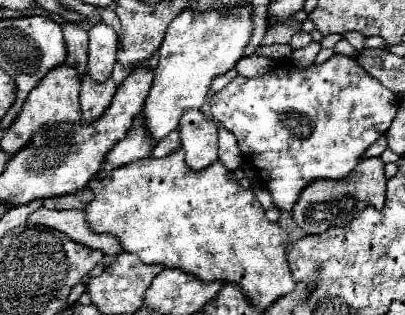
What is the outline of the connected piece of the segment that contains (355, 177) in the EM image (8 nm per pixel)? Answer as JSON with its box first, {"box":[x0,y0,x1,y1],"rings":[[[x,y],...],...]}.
{"box":[292,156,386,234],"rings":[[[378,156],[366,158],[344,180],[312,180],[300,192],[300,198],[296,200],[292,216],[306,234],[322,234],[330,226],[348,224],[366,206],[374,206],[376,210],[380,210],[384,206],[384,194],[386,194],[386,176],[384,176],[382,158]]]}

